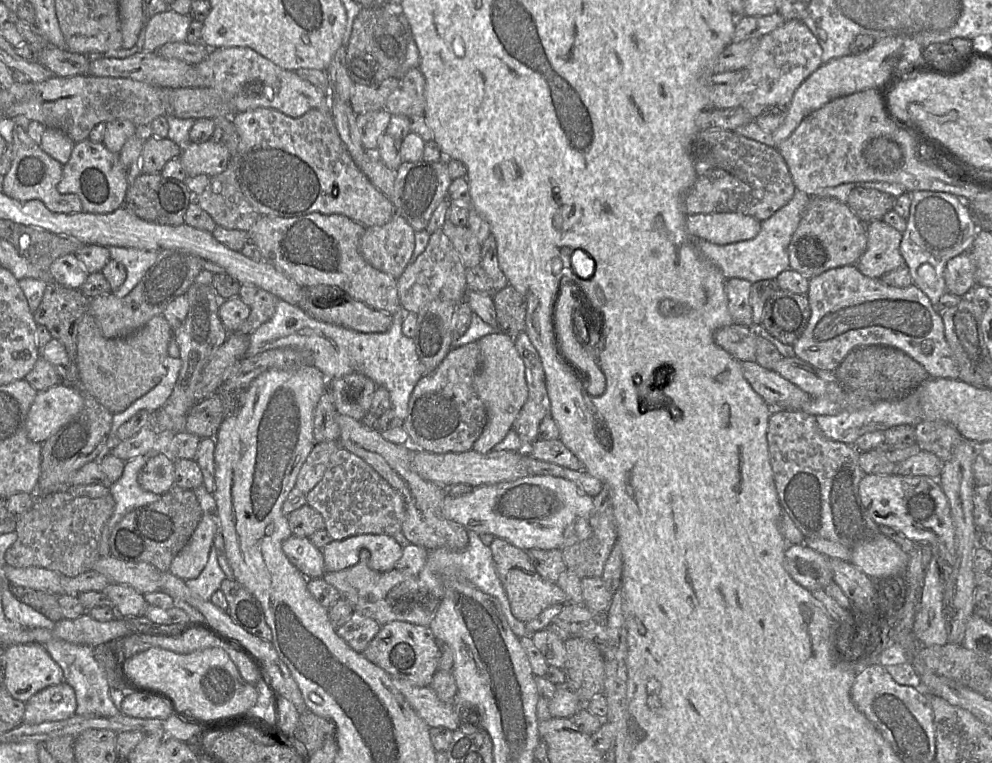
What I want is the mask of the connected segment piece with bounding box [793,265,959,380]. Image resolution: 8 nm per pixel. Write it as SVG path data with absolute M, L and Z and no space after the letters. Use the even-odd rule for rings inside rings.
M855 266L830 269L809 279L807 293L810 318L807 327L793 344L796 357L816 369L835 372L843 359L854 349L867 346L887 346L903 351L920 363L932 378L958 380L958 366L945 337L942 318L929 298L915 285L899 288L886 285L881 279L864 276Z

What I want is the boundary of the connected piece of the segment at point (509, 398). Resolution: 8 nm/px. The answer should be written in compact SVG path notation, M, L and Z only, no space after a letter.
M496 331L480 338L477 342L481 360L474 378L474 387L486 407L487 422L479 438L475 441L473 450L488 453L495 450L495 446L513 429L514 422L528 399L528 386L525 365L516 350L513 337Z

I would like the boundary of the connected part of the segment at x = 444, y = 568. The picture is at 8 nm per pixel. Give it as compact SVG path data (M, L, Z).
M468 530L468 545L462 550L451 550L448 548L437 548L429 551L424 568L418 574L420 584L436 598L441 598L444 594L445 583L453 579L463 579L473 584L482 592L496 598L500 603L502 612L512 629L519 637L527 635L525 622L519 621L512 613L508 596L504 586L498 576L492 553L489 548L494 540L491 534L480 534Z

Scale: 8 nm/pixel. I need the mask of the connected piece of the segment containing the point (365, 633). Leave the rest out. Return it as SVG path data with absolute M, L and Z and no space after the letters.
M354 611L351 619L336 632L354 651L363 653L381 626L376 620Z

